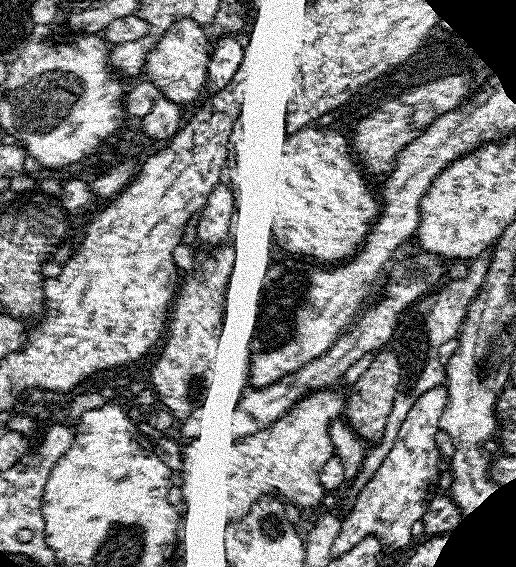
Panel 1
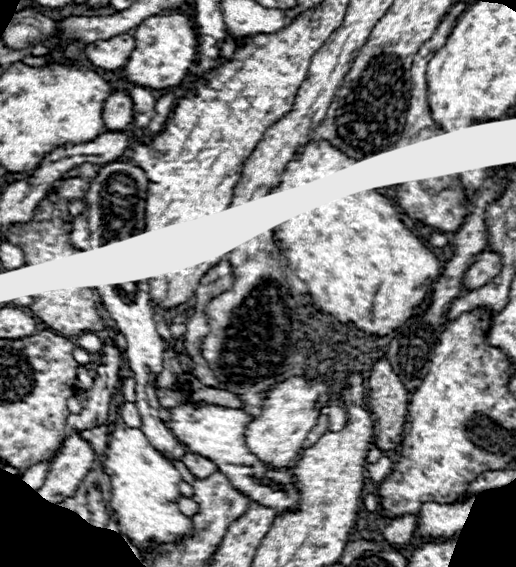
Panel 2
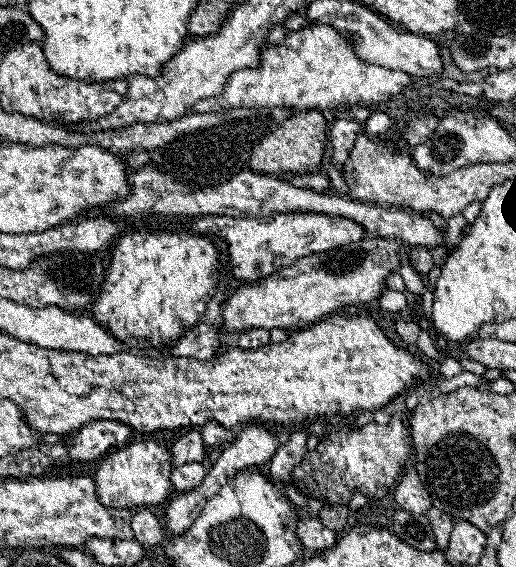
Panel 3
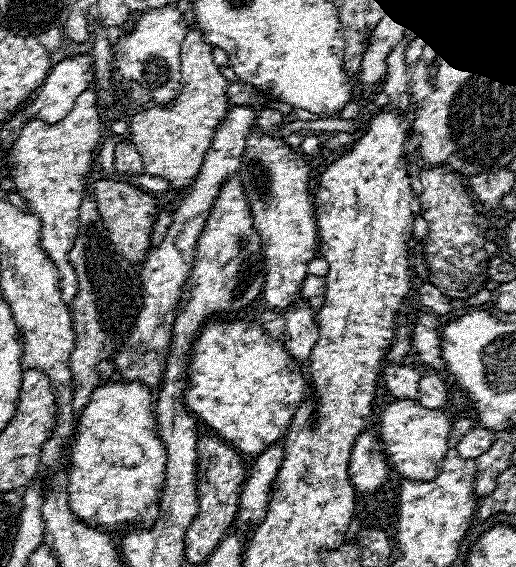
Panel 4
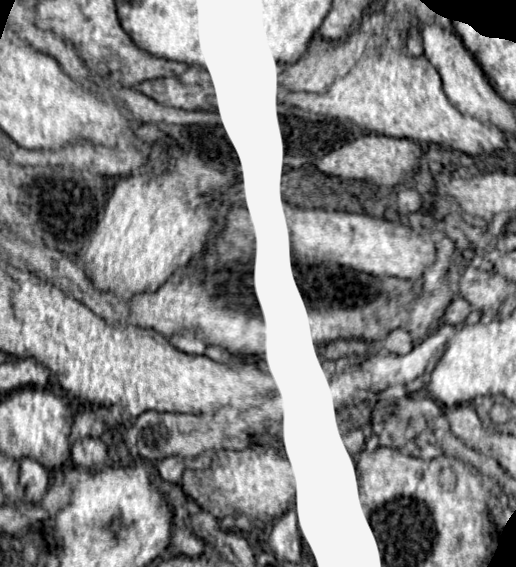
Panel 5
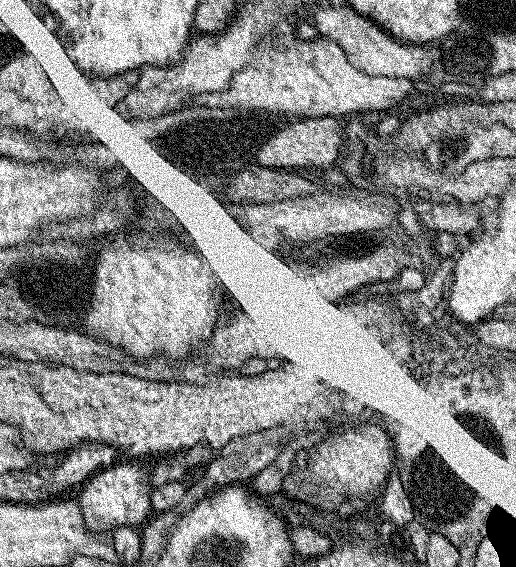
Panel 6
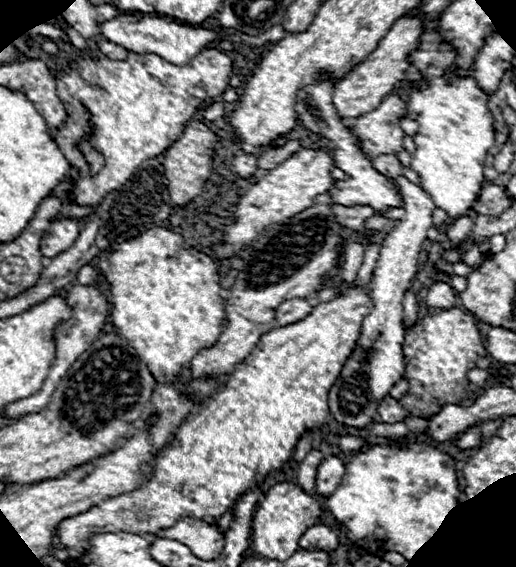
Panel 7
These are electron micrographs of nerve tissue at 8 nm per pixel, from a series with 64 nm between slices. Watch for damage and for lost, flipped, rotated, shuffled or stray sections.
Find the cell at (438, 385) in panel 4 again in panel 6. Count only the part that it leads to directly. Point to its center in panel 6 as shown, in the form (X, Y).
(167, 496)

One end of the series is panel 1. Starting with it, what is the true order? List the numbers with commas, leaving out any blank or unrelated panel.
1, 4, 3, 6, 5, 7, 2

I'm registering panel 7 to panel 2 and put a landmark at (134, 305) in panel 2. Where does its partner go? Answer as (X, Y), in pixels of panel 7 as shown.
(378, 316)

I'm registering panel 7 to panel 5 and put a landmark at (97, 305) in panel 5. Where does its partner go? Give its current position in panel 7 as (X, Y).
(213, 389)

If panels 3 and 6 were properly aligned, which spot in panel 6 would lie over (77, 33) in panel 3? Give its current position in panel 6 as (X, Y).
(93, 23)

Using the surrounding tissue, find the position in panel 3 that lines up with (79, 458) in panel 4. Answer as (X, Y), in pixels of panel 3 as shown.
(47, 150)

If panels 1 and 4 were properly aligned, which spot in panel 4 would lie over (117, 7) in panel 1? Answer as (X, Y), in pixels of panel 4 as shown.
(493, 460)

